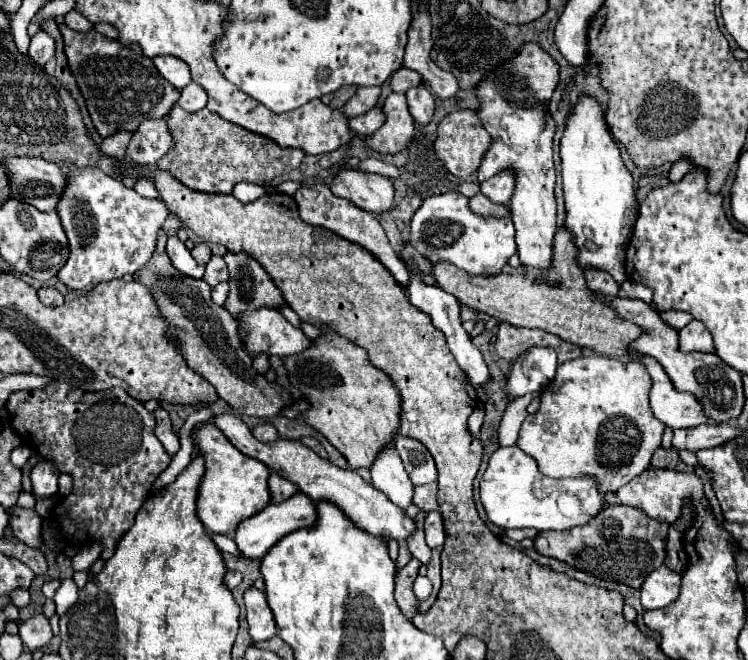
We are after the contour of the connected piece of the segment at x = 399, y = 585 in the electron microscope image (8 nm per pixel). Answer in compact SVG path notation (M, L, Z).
M412 558L398 574L396 574L394 596L398 604L398 608L402 610L402 614L410 620L418 614L418 602L413 592L414 580L418 576L418 568L420 562L416 558Z

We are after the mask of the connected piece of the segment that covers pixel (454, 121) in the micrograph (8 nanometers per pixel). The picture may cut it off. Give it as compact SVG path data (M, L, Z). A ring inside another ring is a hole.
M456 110L456 112L448 114L440 122L438 134L436 134L436 140L434 140L436 156L444 162L444 166L454 176L458 176L462 180L478 170L478 166L482 164L482 158L484 158L484 154L488 152L490 146L492 146L492 136L480 124L480 118L478 118L476 110Z

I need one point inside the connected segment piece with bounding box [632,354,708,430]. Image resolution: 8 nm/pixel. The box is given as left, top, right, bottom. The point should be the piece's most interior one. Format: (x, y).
(678, 410)

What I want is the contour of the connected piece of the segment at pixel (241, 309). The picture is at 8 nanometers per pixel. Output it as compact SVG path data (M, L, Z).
M226 254L224 260L230 272L230 294L224 302L224 308L234 318L260 308L280 310L286 306L282 292L274 286L258 262L252 262L252 258L246 254Z

